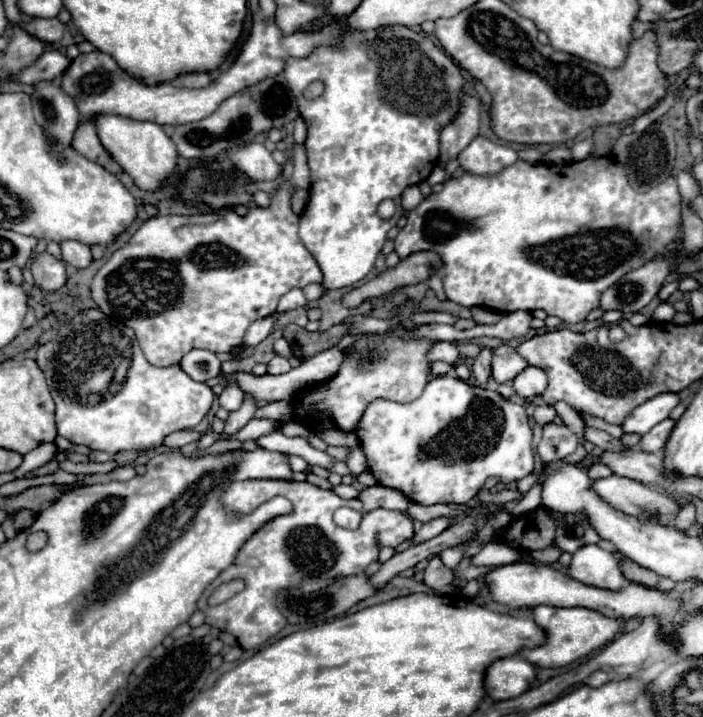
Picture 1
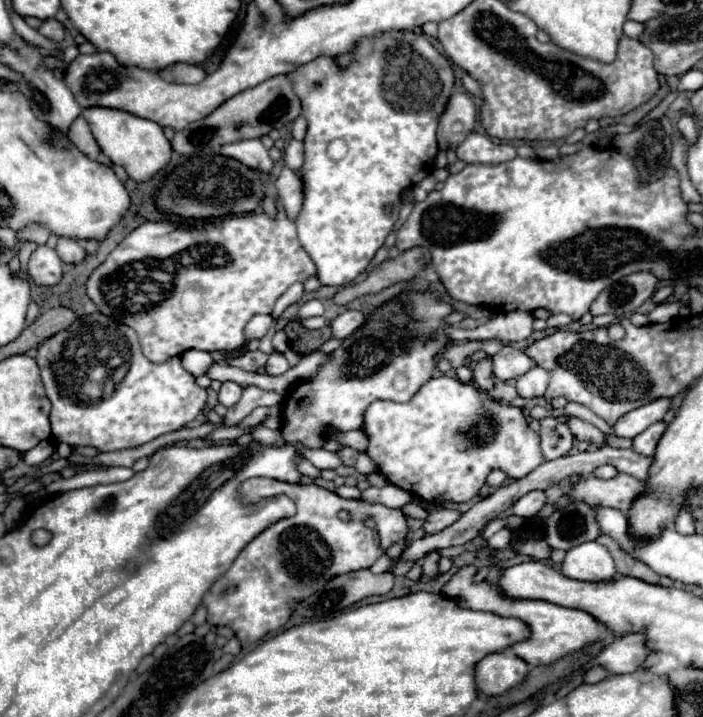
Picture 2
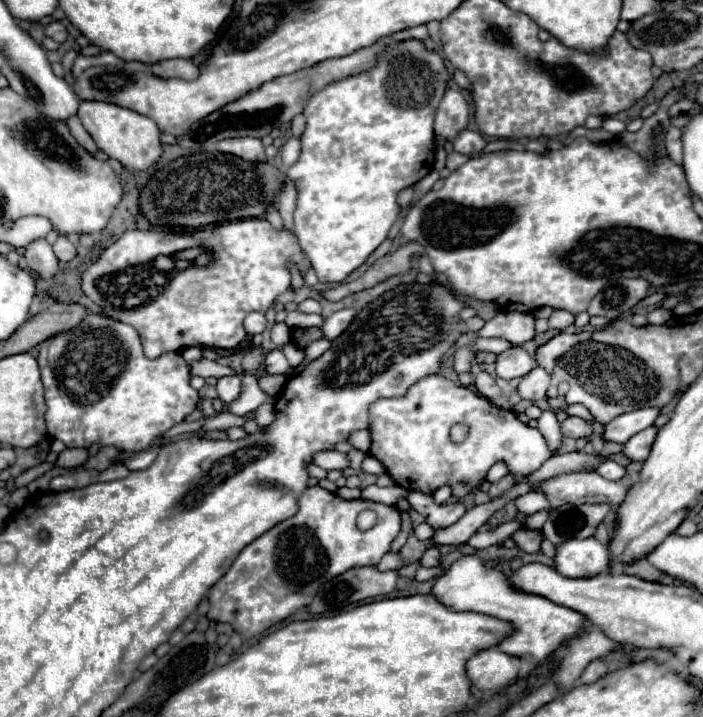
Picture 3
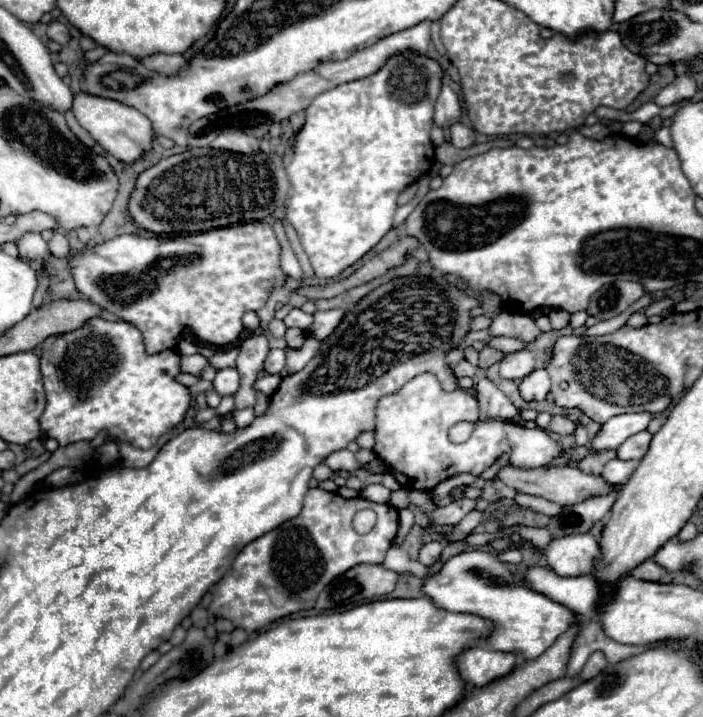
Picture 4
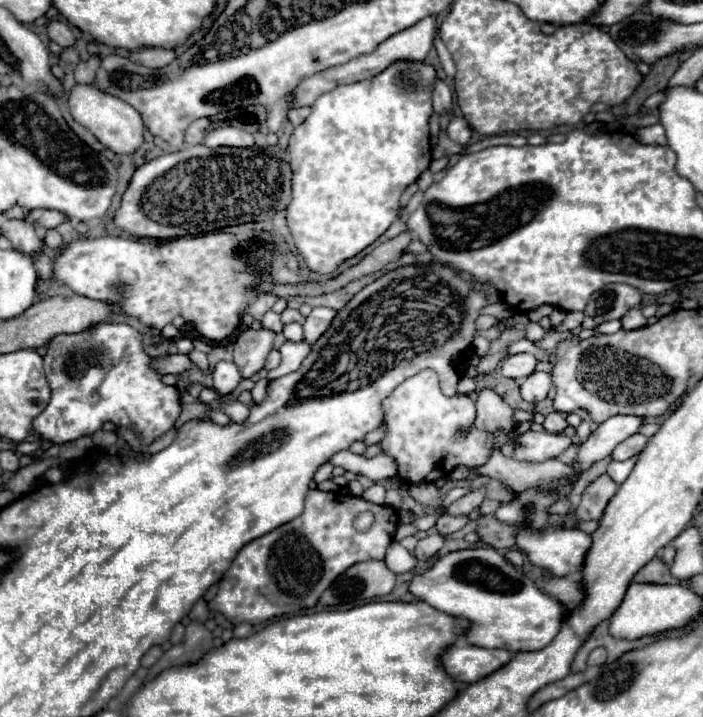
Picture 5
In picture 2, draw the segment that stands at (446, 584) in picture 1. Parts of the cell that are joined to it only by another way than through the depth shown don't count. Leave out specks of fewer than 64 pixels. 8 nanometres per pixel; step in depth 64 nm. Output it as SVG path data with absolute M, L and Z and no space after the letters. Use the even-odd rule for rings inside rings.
M430 552L426 558L424 558L424 576L428 578L436 578L440 572L438 572L438 560L440 560L440 554L438 552Z

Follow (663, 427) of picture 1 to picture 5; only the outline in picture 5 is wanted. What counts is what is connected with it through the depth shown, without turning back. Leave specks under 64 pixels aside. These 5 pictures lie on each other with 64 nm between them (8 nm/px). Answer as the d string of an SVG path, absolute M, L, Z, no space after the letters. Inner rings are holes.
M632 434L630 438L626 438L624 442L620 442L620 444L614 448L612 458L614 458L614 460L628 460L628 458L632 458L632 456L638 456L638 454L644 450L646 442L648 442L648 438L646 438L644 434Z

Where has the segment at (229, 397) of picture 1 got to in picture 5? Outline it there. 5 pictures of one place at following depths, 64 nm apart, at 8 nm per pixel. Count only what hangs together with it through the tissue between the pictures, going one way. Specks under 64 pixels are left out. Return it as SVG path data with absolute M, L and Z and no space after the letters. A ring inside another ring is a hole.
M220 362L216 364L216 368L212 370L212 378L214 378L214 388L220 396L230 394L242 380L238 368L234 362Z

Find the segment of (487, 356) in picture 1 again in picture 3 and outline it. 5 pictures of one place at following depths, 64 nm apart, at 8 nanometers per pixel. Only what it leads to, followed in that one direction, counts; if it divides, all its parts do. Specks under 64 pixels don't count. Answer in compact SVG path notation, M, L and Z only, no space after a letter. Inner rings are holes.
M480 370L476 374L476 380L474 380L474 386L478 388L478 392L488 398L492 404L496 404L498 408L504 408L504 410L512 410L512 404L504 398L504 394L500 392L496 380L486 372L486 370Z

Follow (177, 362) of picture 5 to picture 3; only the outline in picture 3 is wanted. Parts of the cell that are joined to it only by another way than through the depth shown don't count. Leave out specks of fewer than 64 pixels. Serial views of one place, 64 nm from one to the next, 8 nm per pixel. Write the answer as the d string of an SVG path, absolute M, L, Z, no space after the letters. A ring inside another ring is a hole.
M206 358L200 360L200 362L196 362L196 364L192 364L190 372L194 376L202 376L202 378L210 378L210 376L214 376L214 378L220 378L220 376L236 376L236 370L234 368L222 366L218 362L206 360Z

